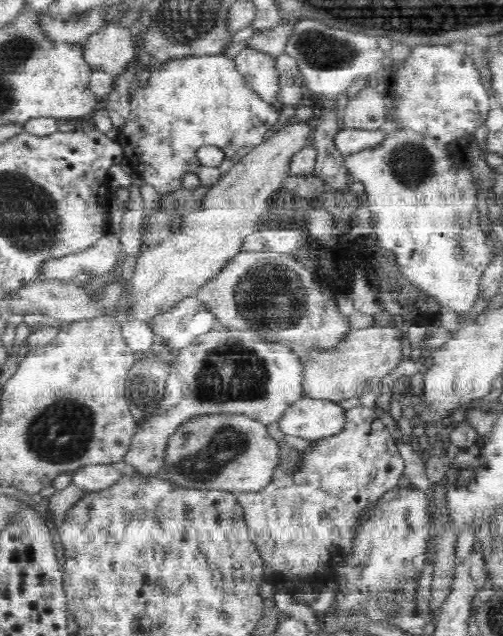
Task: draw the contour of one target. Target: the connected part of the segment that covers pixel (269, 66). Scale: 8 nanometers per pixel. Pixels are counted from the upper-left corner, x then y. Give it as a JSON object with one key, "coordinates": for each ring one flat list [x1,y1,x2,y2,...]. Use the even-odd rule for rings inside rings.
{"coordinates":[[242,50,234,59,239,73,246,79,247,85,261,96,261,99,276,104,280,94,279,74,276,59,259,51]]}

